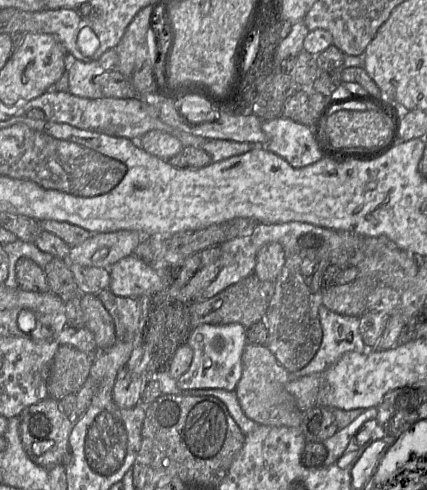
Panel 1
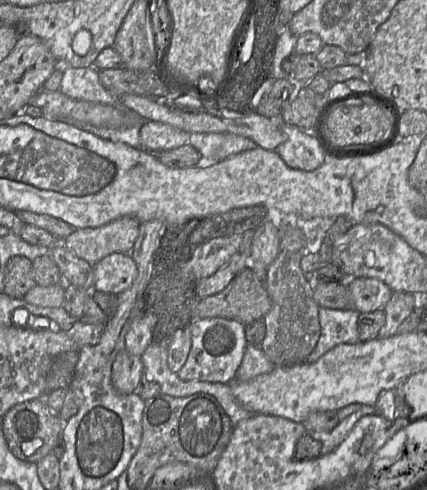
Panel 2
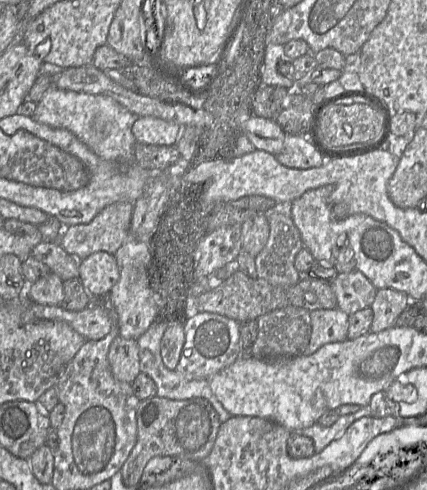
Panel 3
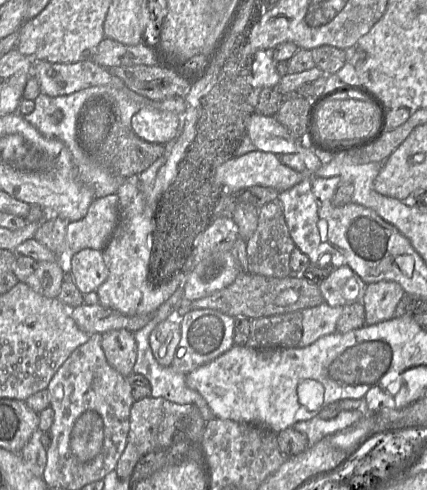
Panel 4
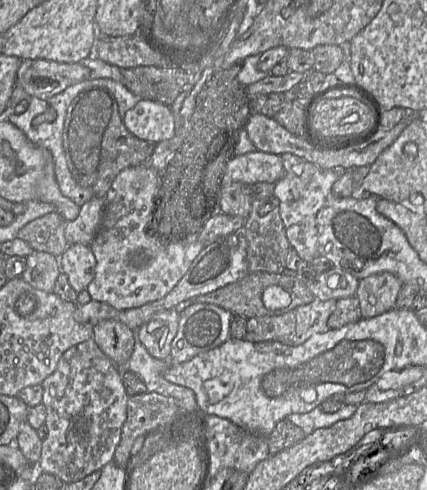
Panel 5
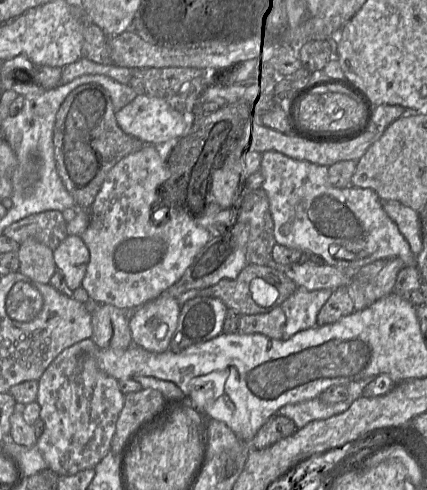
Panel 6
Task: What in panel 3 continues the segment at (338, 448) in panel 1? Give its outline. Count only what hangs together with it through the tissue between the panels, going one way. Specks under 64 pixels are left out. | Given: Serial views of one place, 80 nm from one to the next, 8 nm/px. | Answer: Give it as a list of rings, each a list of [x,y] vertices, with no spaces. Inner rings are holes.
[[[368,406],[362,407],[362,409],[355,413],[339,416],[338,420],[332,426],[324,427],[315,423],[299,431],[292,432],[300,433],[312,439],[315,453],[320,453],[332,441],[340,438],[354,421],[363,416],[370,416],[370,409]]]

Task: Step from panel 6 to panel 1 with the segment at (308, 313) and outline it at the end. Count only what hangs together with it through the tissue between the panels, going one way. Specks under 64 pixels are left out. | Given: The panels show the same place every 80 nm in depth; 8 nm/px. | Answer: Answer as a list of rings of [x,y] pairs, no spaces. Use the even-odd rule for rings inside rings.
[[[324,305],[319,307],[319,317],[323,337],[313,359],[294,377],[322,373],[335,364],[347,352],[368,350],[359,331],[360,317],[336,313]]]

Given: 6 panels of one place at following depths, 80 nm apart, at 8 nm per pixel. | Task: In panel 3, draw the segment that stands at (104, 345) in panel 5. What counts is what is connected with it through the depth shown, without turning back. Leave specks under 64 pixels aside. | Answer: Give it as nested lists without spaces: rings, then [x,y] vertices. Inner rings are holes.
[[[118,335],[110,345],[108,360],[113,376],[118,381],[131,384],[140,373],[137,341]]]

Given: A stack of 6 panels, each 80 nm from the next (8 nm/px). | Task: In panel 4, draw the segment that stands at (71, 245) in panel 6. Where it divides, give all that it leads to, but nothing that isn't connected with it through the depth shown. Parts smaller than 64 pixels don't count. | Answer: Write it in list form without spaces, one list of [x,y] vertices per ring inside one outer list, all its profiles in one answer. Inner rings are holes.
[[[87,248],[74,253],[71,257],[69,273],[83,295],[96,292],[108,277],[102,251]]]

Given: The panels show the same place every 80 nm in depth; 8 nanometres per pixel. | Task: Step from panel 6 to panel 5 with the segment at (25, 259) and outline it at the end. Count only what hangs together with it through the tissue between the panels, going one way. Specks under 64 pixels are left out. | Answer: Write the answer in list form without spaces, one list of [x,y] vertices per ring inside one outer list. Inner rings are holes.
[[[34,251],[26,257],[26,269],[22,278],[38,290],[53,292],[59,274],[58,257],[50,253]]]

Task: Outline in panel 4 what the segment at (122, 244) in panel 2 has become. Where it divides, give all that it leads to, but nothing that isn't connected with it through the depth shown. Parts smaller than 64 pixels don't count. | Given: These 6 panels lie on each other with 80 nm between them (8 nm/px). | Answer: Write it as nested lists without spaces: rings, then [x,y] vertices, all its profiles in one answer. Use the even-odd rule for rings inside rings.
[[[116,193],[96,198],[84,218],[68,222],[65,235],[67,250],[73,254],[87,248],[102,251],[118,223],[118,202]]]

